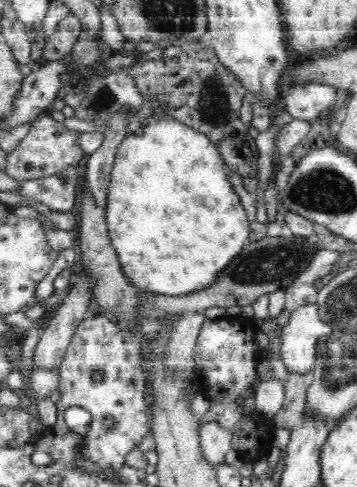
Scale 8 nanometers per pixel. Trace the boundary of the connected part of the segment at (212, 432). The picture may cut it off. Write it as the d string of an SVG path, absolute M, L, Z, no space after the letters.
M208 422L199 428L200 444L203 456L215 468L225 463L227 452L232 448L232 436L226 428Z

